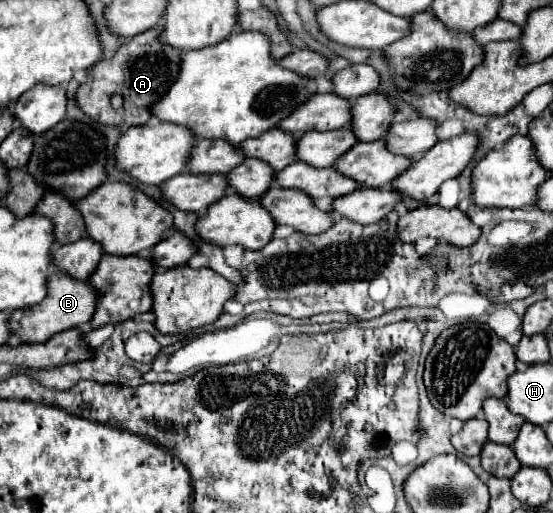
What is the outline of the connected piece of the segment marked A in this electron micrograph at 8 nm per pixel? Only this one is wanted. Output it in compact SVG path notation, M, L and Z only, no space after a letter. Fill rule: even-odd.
M156 25L142 35L132 37L128 43L124 43L114 57L100 59L92 69L86 83L80 85L76 91L78 107L90 115L94 121L104 125L120 125L120 127L132 127L132 125L146 125L152 119L150 107L158 103L172 83L178 77L182 53L168 43L162 43L162 25ZM112 95L122 95L124 103L120 109L112 107Z

